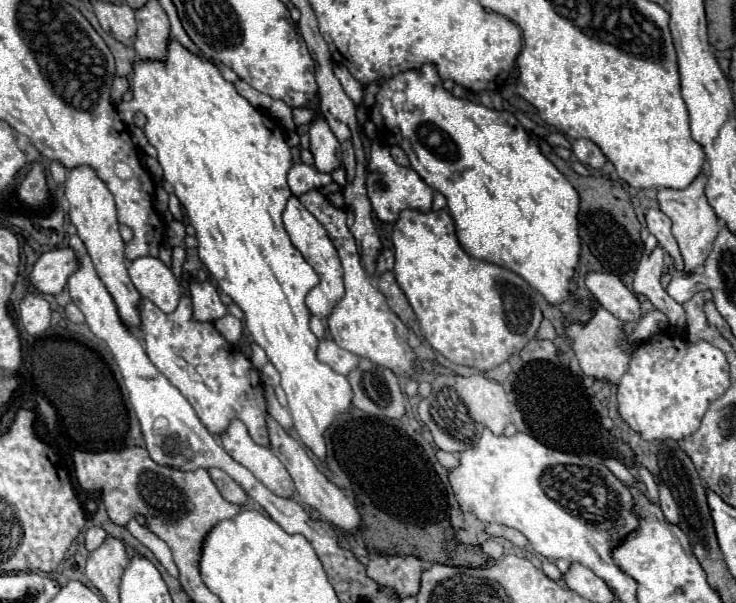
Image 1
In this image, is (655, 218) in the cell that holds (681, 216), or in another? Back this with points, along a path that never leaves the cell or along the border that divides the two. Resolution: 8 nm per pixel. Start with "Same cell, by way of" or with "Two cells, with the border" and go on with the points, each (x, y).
Two cells, with the border (657, 205), (672, 220), (672, 235), (674, 236), (674, 239), (676, 239), (677, 241), (681, 253), (681, 260), (683, 262), (682, 272)

